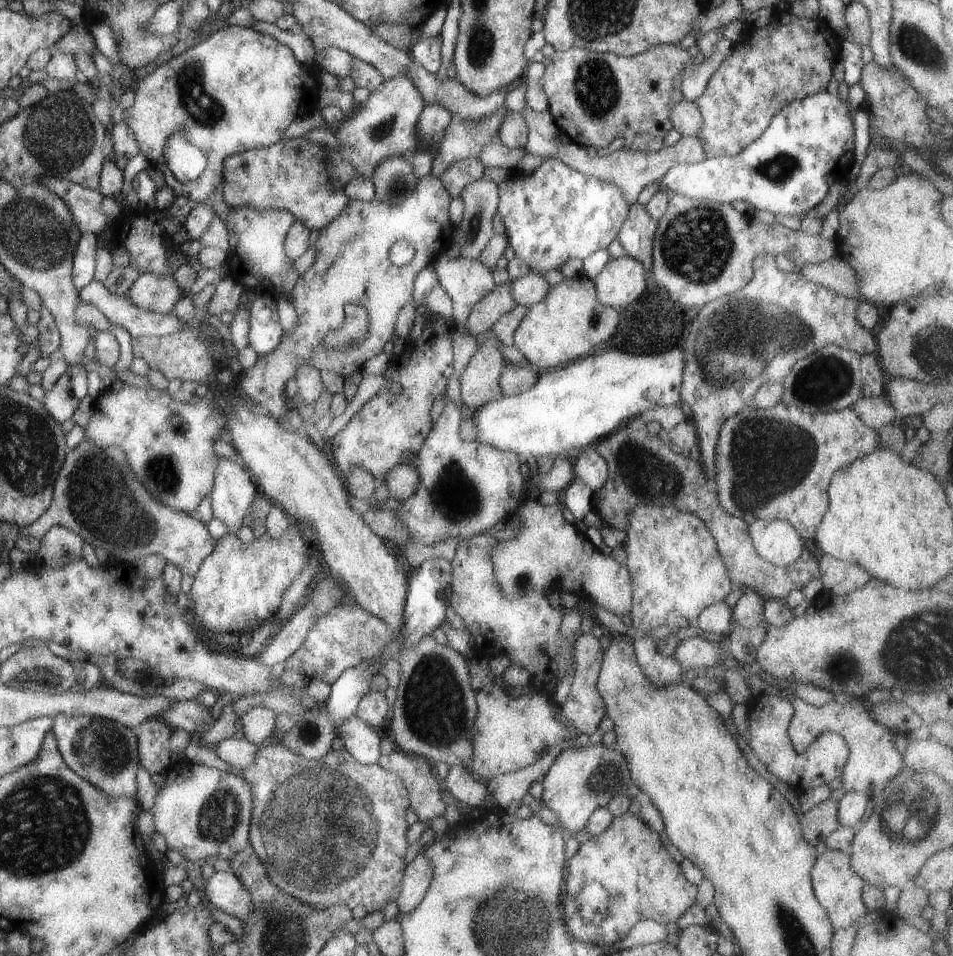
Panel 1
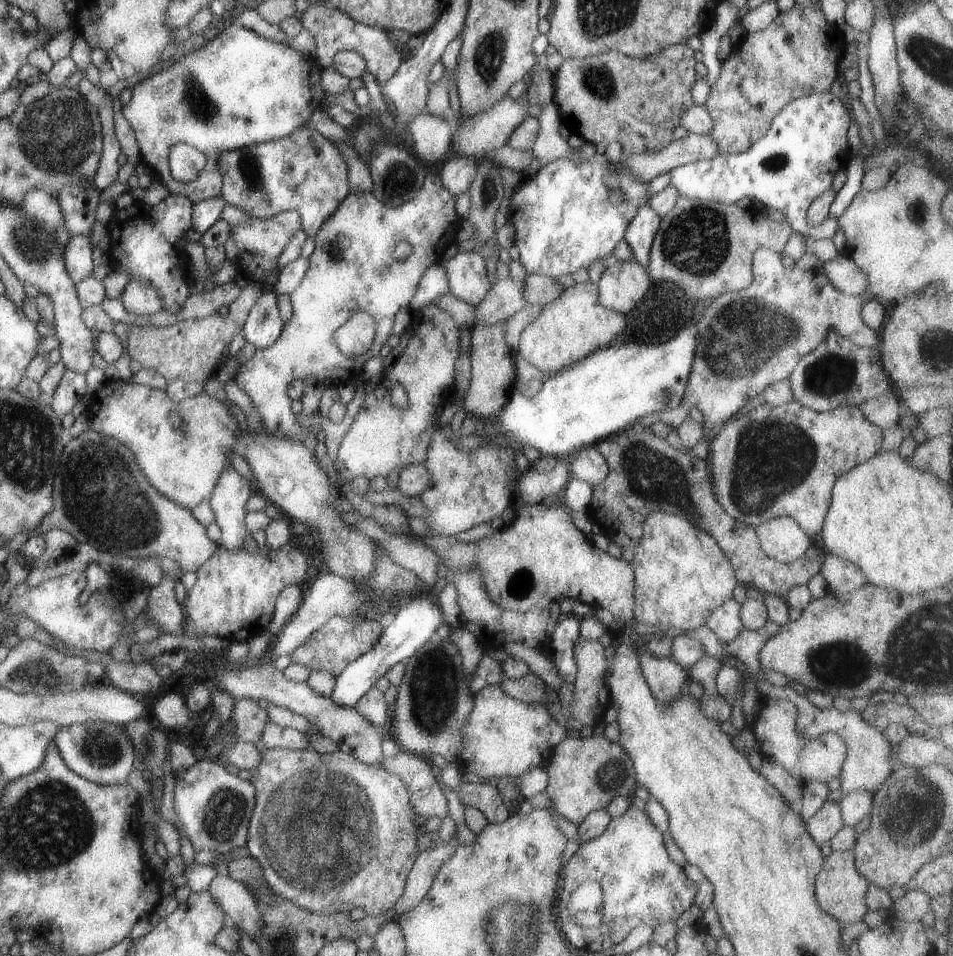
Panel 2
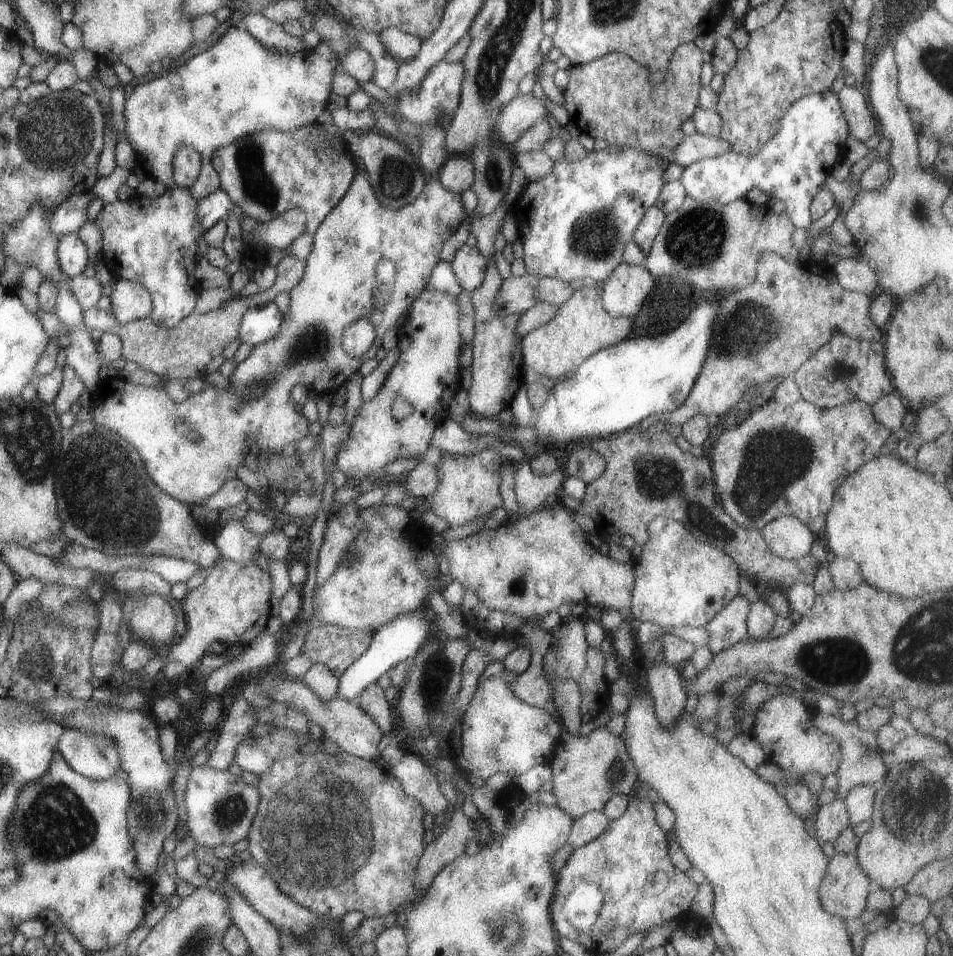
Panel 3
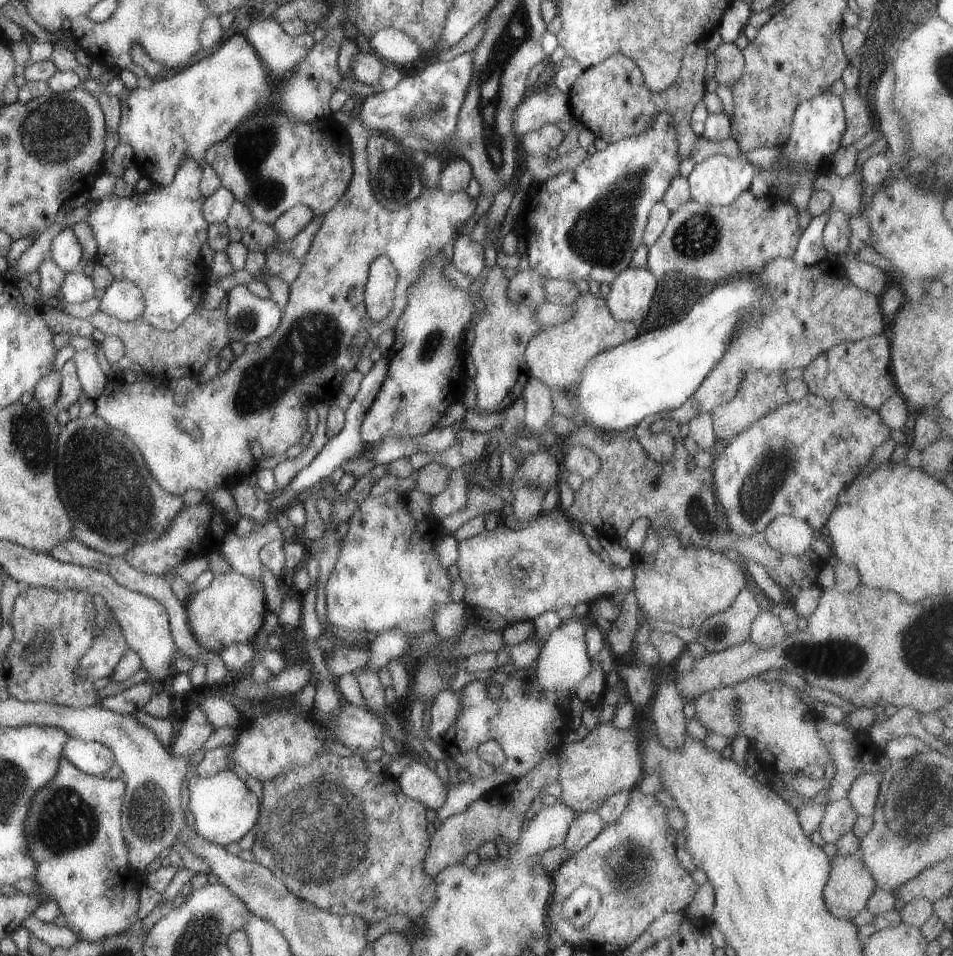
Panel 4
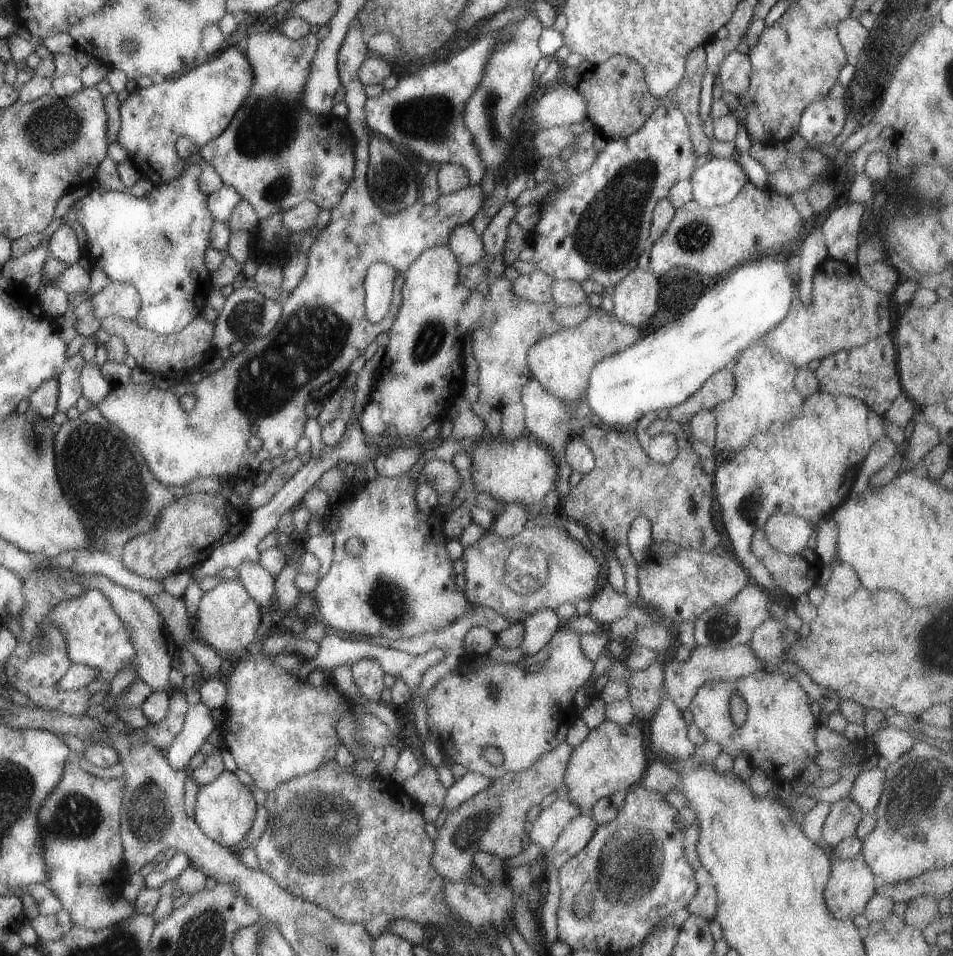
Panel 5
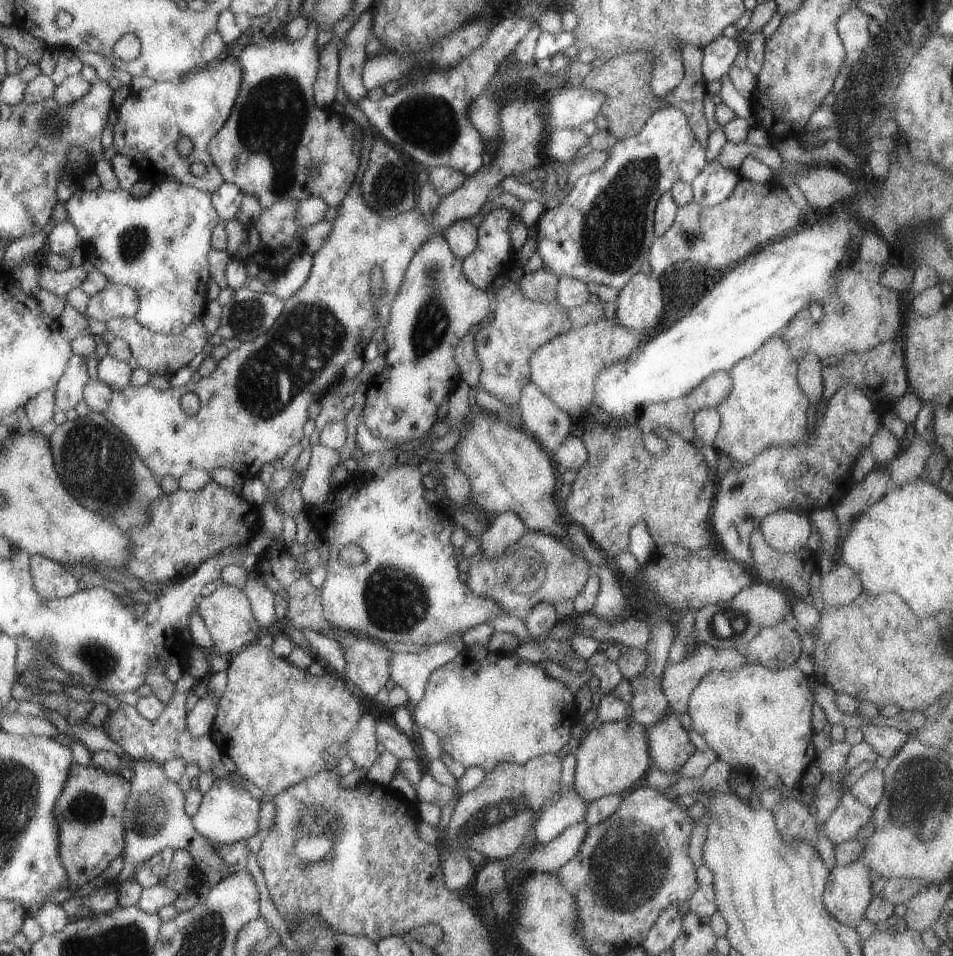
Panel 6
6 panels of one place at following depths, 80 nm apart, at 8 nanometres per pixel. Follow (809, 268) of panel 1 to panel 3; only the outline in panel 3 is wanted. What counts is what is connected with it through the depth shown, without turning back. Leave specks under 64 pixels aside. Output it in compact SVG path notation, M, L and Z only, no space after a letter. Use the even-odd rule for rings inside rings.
M838 258L838 262L831 266L831 270L835 275L835 282L845 290L857 291L867 296L873 296L877 293L878 284L874 270L871 270L865 261Z

